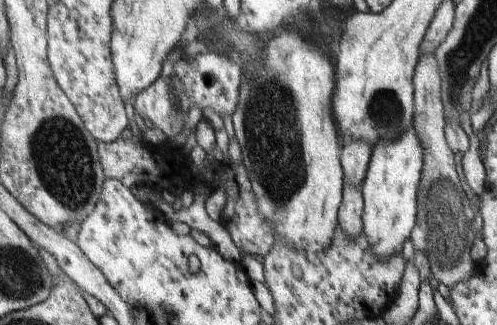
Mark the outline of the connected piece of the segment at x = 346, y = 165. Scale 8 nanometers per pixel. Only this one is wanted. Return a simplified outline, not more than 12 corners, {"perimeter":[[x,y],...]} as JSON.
{"perimeter":[[352,139],[342,150],[346,185],[362,184],[372,149]]}

